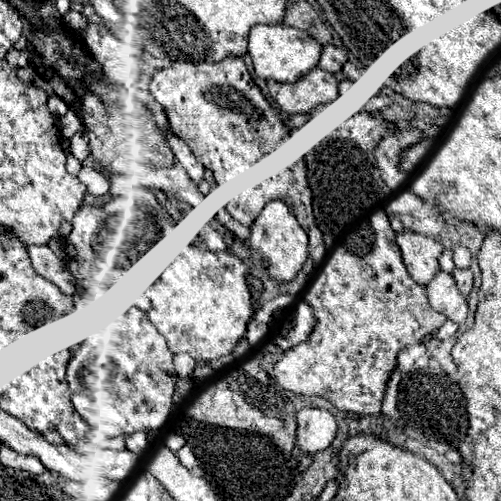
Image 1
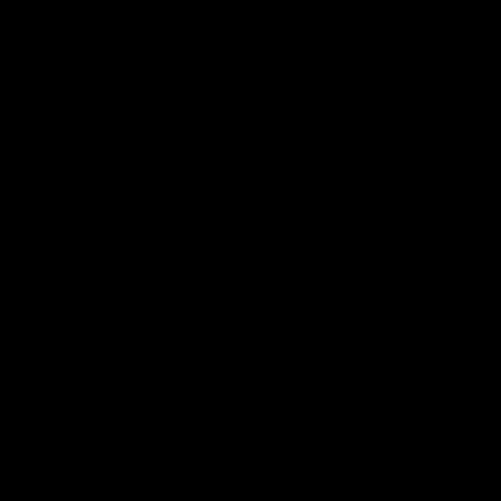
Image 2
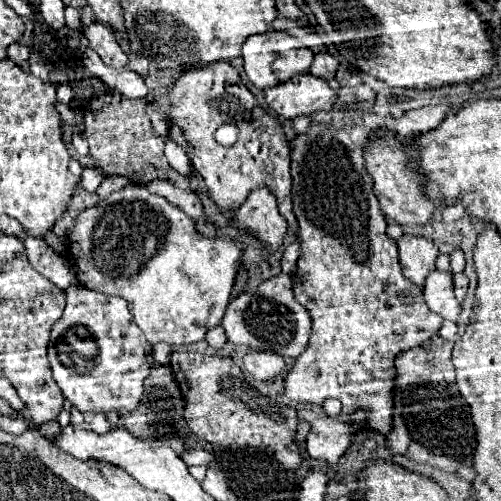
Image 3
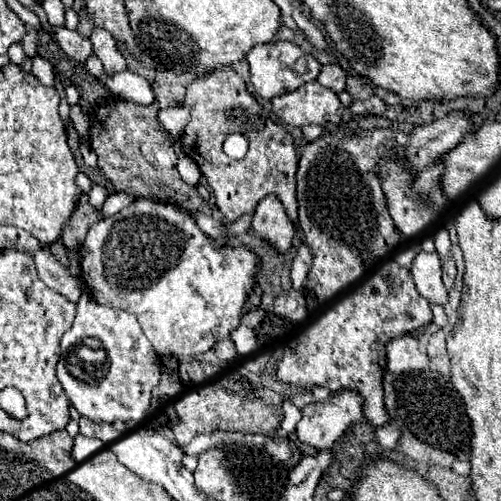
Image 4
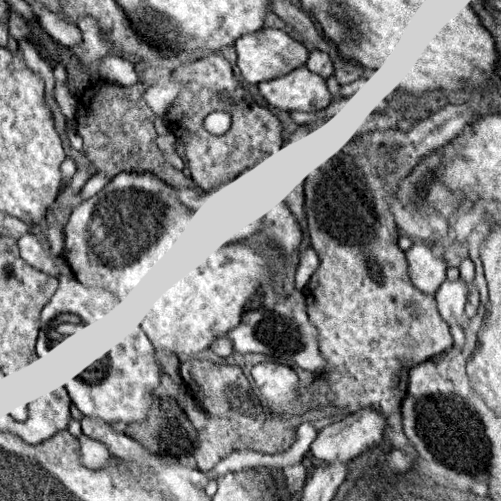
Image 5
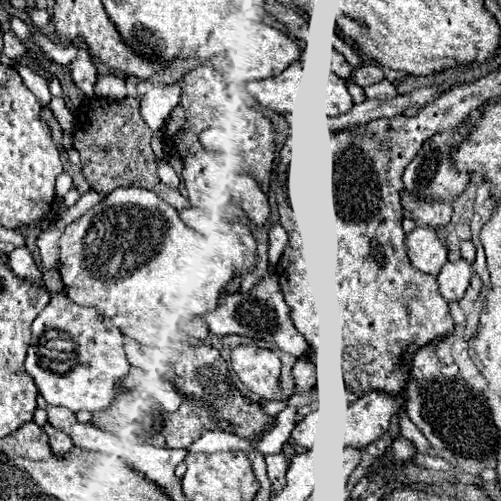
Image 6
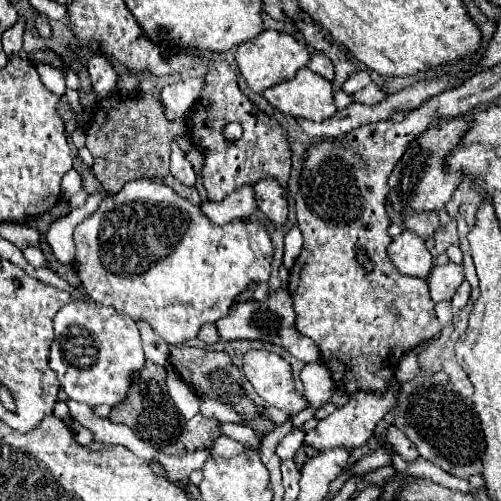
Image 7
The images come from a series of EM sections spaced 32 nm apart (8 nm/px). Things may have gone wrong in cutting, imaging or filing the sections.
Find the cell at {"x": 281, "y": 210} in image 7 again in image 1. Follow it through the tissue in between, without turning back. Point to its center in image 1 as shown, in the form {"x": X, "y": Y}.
{"x": 278, "y": 240}

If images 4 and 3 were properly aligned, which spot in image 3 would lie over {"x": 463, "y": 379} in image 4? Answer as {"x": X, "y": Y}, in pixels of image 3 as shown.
{"x": 470, "y": 388}

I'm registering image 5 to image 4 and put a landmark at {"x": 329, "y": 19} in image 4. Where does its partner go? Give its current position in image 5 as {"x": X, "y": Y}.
{"x": 318, "y": 5}

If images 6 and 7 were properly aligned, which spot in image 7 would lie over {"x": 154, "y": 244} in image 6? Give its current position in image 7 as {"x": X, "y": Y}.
{"x": 169, "y": 239}

